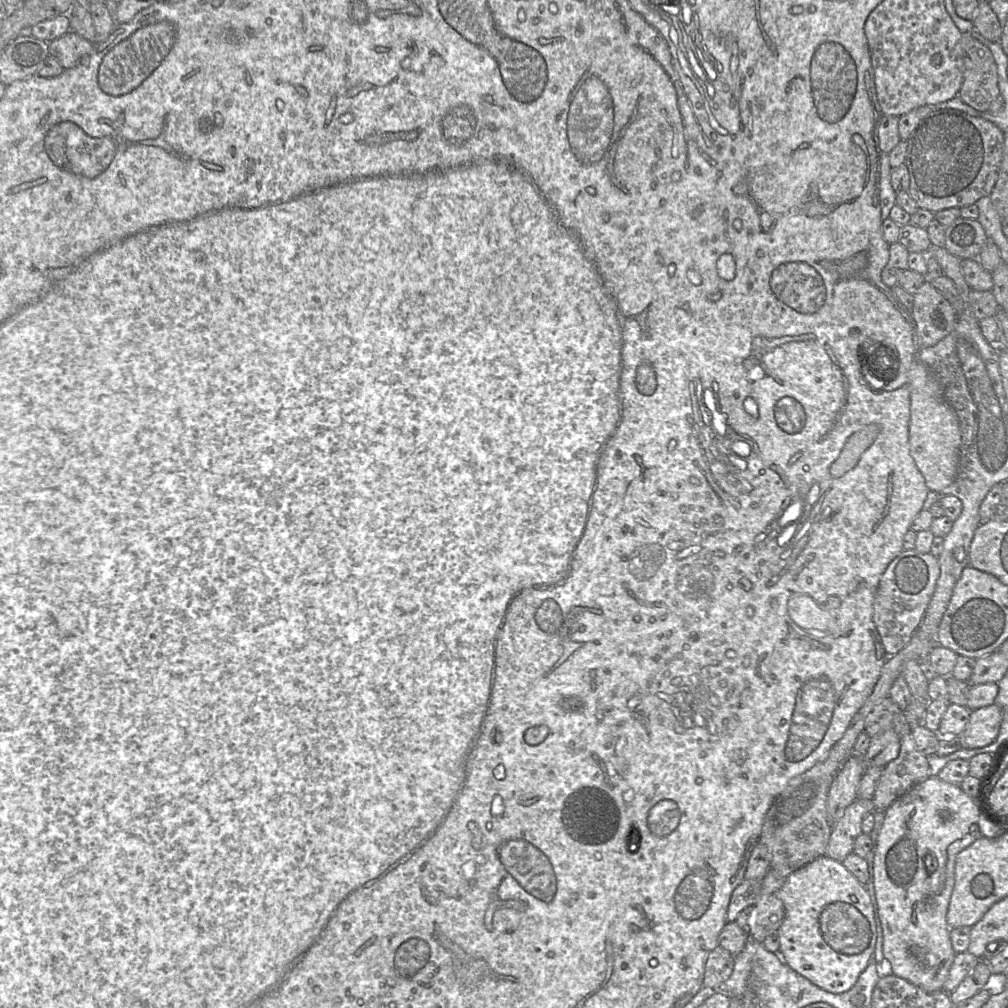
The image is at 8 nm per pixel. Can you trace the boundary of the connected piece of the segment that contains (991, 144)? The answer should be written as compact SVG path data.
M934 109L928 114L916 127L909 139L907 140L907 151L905 165L908 168L910 176L909 194L916 202L919 208L937 213L948 208L962 208L973 205L979 199L990 196L999 175L1000 165L1002 162L1004 148L1004 133L997 125L980 117L973 117L967 113L956 109Z

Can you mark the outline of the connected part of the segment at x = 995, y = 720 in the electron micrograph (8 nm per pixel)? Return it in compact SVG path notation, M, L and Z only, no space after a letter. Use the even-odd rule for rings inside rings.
M994 703L971 711L961 736L962 748L976 749L990 745L998 736L1003 720L1002 710Z

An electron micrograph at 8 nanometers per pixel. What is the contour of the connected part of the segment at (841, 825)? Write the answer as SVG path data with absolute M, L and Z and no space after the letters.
M856 799L851 803L843 816L833 824L826 856L842 863L853 852L854 842L862 833L864 817L874 811L872 799Z

